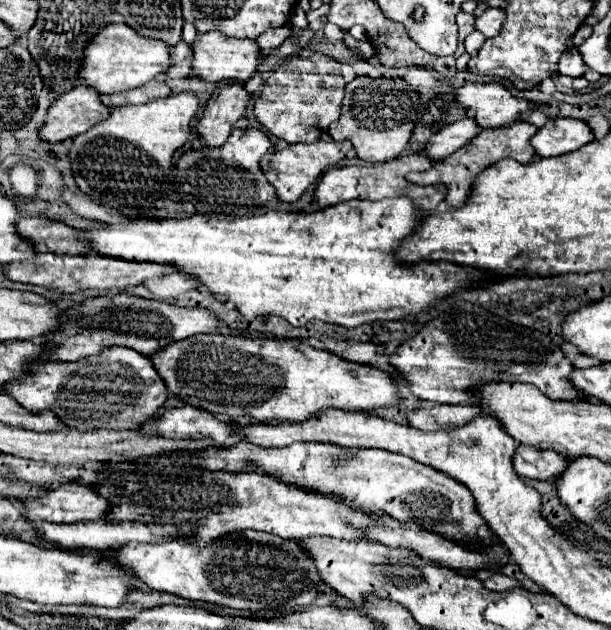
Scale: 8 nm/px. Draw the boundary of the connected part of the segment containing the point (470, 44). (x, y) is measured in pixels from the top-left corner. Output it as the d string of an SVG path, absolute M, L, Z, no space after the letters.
M472 32L472 34L468 34L466 40L464 40L464 48L466 48L466 52L468 52L468 54L476 54L478 48L484 44L484 40L486 40L486 38L484 38L480 32Z

